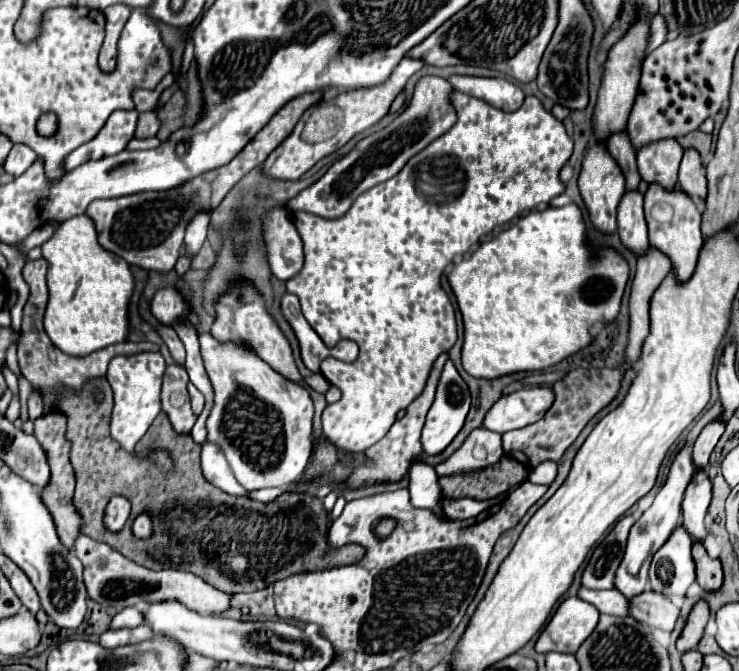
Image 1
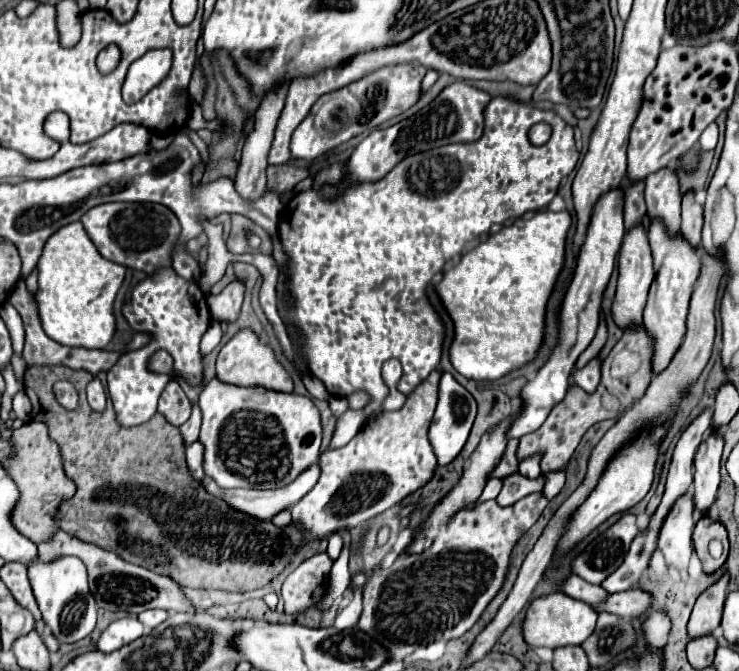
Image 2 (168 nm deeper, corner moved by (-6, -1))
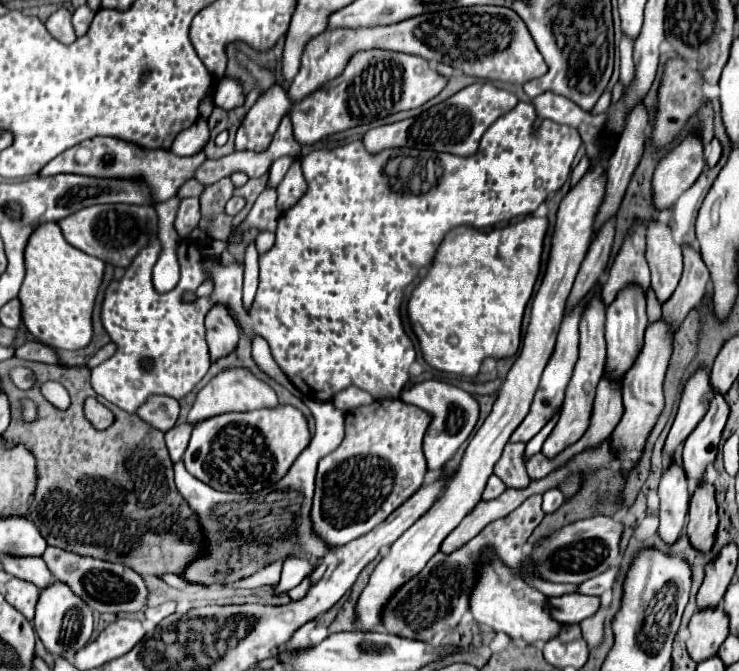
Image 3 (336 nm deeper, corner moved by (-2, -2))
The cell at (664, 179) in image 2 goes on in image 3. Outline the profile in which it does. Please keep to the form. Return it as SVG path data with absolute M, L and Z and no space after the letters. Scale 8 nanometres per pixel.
M653 221L647 227L647 261L651 269L651 287L657 301L663 305L679 285L683 273L681 247L673 241L669 225Z

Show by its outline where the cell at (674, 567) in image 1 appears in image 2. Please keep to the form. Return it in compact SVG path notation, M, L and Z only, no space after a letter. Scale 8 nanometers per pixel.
M685 494L675 502L659 532L659 548L663 552L663 558L679 572L687 572L691 560L693 526L693 500L691 494Z

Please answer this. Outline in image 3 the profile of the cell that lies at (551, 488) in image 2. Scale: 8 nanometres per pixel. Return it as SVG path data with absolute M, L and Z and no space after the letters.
M551 489L543 493L543 511L545 513L553 513L563 505L563 495L559 489Z

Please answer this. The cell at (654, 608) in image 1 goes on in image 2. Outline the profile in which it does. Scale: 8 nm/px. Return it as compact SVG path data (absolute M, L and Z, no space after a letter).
M641 588L611 594L607 602L597 606L597 612L611 612L621 618L637 618L653 606L653 596Z

